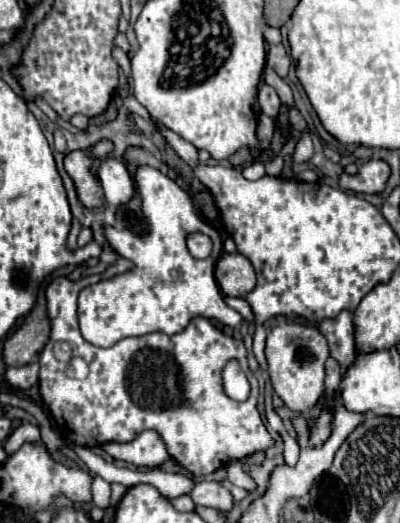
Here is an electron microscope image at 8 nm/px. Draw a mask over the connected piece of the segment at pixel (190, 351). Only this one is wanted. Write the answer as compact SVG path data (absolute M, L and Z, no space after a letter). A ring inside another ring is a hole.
M118 258L106 272L82 278L72 282L68 278L54 278L46 288L46 306L48 316L52 322L52 332L46 348L40 356L40 396L50 410L60 434L78 446L94 448L106 442L130 442L134 434L142 430L154 430L166 444L168 454L182 464L186 470L194 475L208 475L230 460L246 458L258 450L266 450L272 446L272 438L262 424L262 418L256 408L258 400L258 380L248 368L246 362L246 348L242 340L222 334L216 326L212 326L206 318L194 318L188 328L180 334L166 336L166 334L144 334L136 338L124 338L110 348L98 348L86 342L78 328L78 314L76 314L76 300L78 292L90 284L106 280L108 276L116 276L118 272L130 270L134 264L126 258ZM236 358L242 366L242 372L250 380L250 398L246 402L230 400L222 392L222 368L226 360Z

